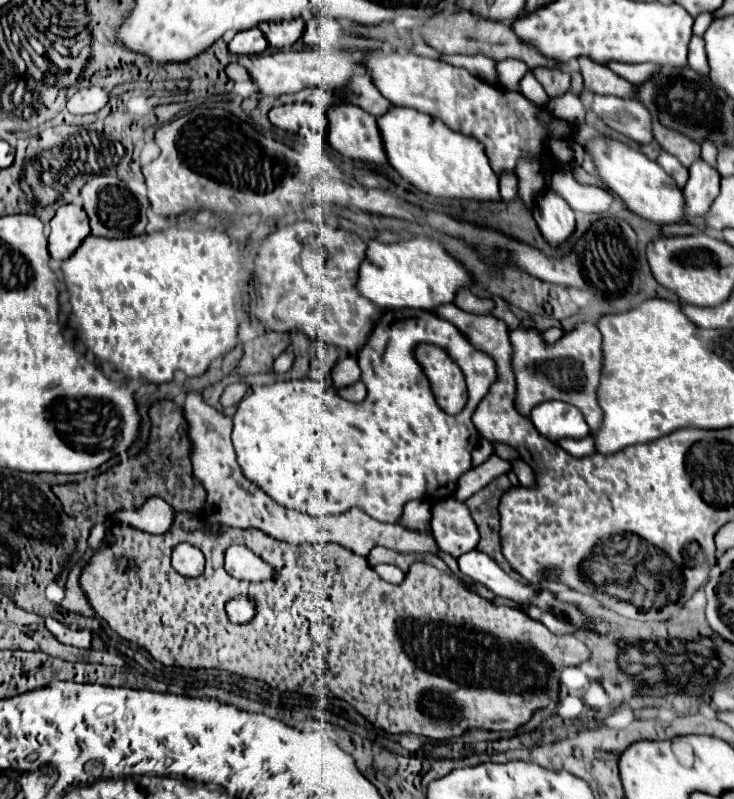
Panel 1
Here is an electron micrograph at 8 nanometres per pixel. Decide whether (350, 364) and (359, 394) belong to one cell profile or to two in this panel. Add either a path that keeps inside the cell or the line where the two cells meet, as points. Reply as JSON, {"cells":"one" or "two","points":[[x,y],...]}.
{"cells":"two","points":[[338,389],[344,389],[345,387],[353,386],[354,384],[356,384],[356,382],[362,380]]}

